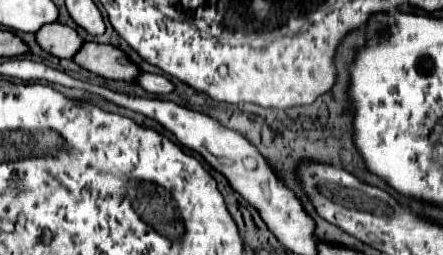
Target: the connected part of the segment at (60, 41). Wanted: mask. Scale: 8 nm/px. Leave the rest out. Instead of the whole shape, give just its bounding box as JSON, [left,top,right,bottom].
[36,23,84,59]

